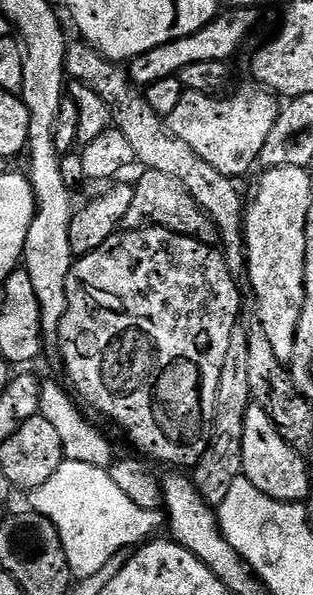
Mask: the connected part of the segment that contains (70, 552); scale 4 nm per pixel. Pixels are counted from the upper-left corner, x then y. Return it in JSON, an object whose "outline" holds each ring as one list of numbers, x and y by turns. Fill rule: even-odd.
{"outline":[[64,460,42,483,42,487,27,494,31,512,40,513,54,523,66,551,73,578,83,579,98,575,109,559,118,551,132,549,147,542,159,525,166,521,160,509,137,507,118,486,107,468]]}

